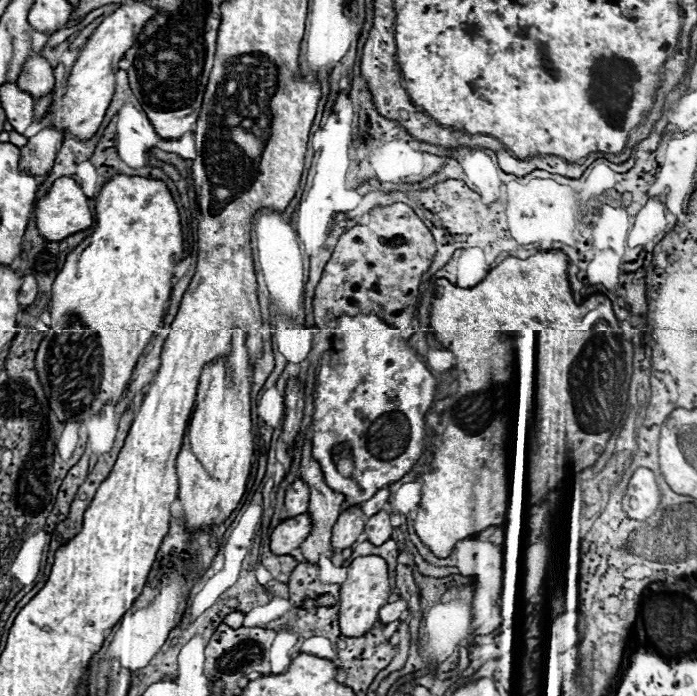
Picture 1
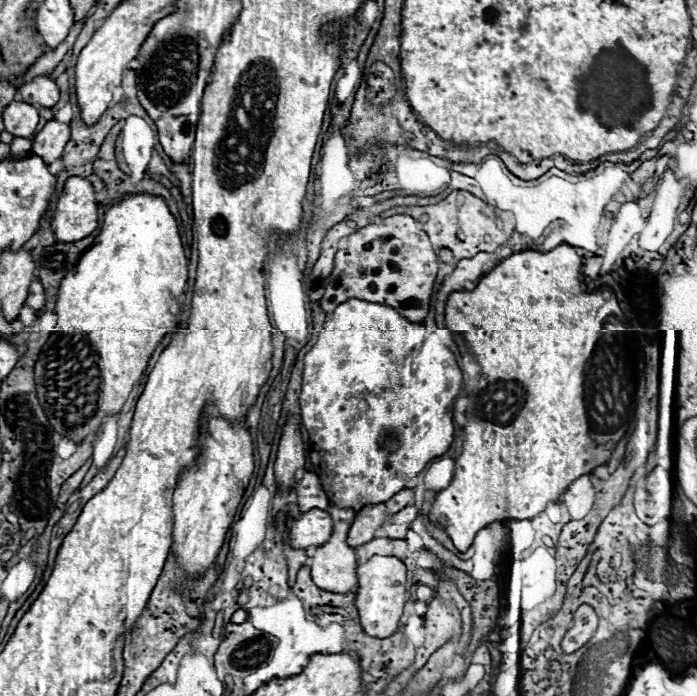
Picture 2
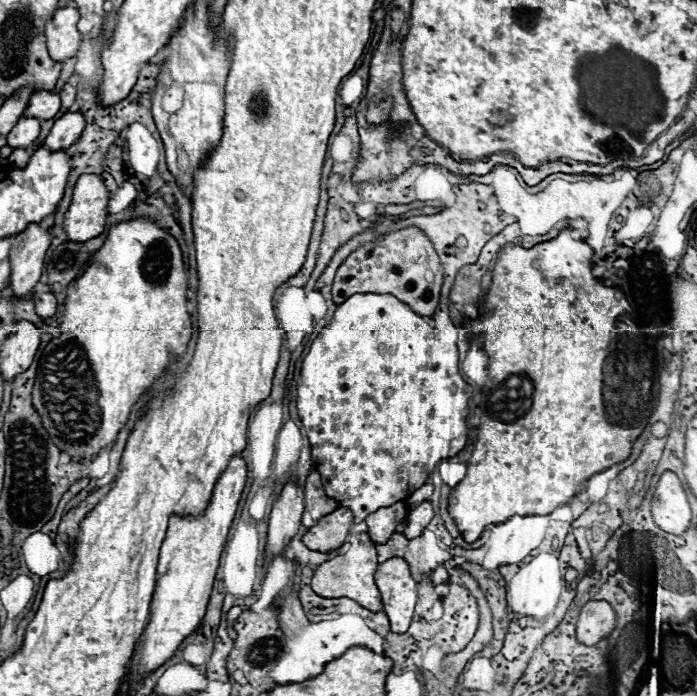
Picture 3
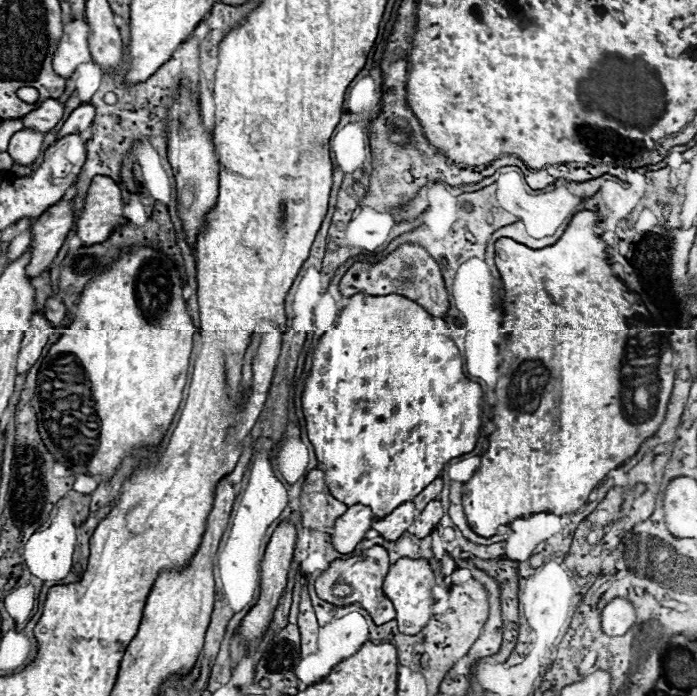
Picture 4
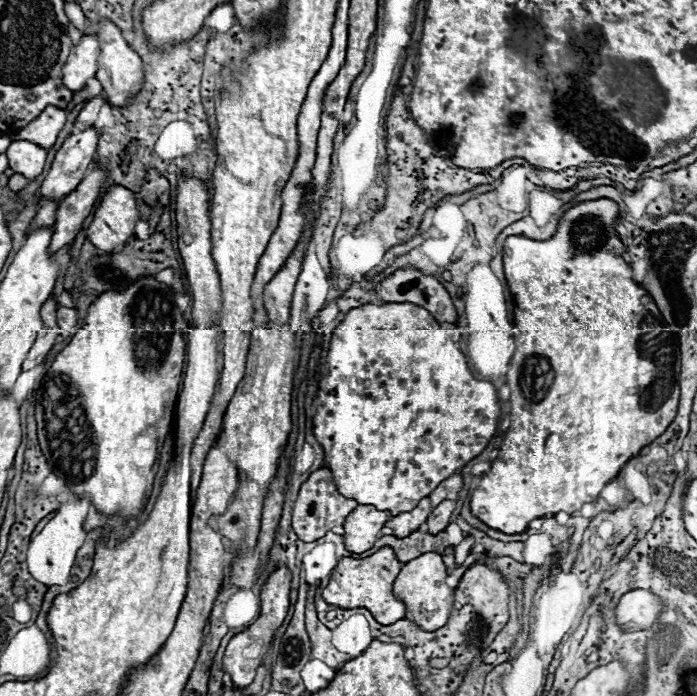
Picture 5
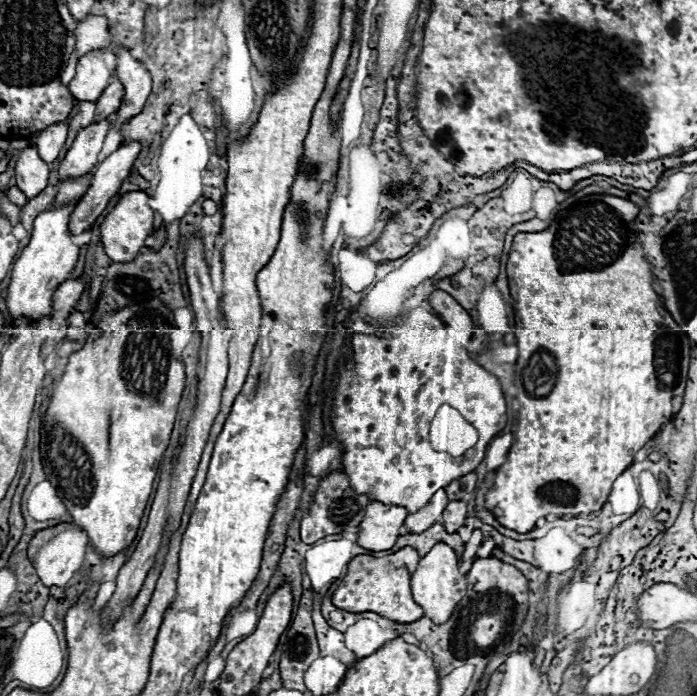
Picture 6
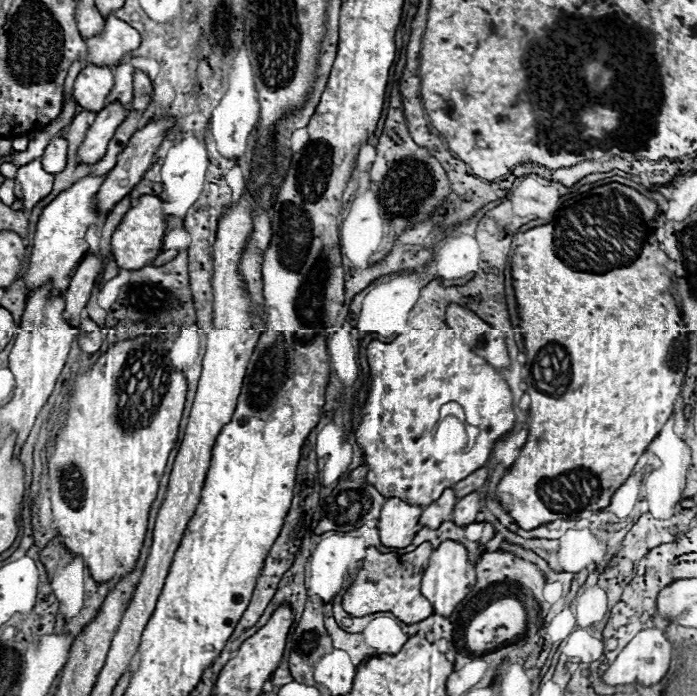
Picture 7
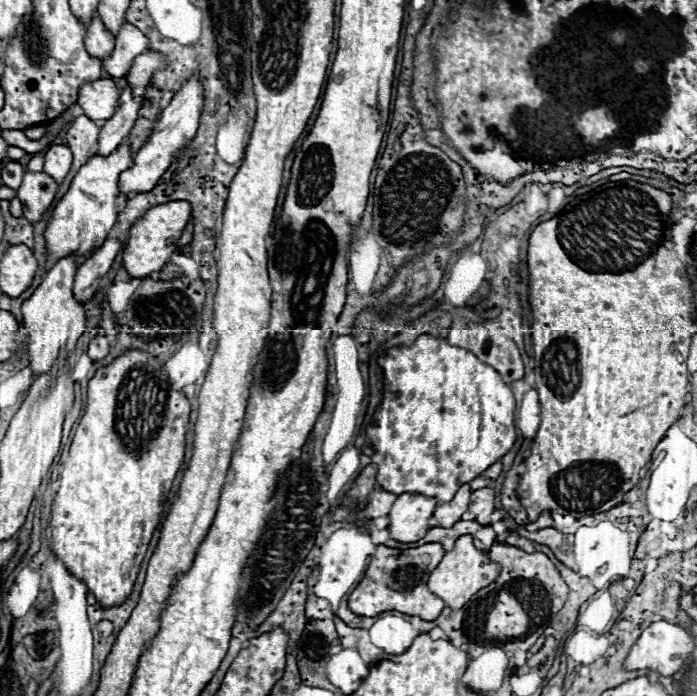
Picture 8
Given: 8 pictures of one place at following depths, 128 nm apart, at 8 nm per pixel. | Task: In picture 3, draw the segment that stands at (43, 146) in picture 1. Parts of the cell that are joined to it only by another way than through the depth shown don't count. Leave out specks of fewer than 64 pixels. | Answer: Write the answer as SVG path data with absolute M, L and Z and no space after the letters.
M66 112L62 118L58 118L50 130L50 134L44 140L44 146L50 152L58 152L64 150L68 146L74 144L74 140L78 140L80 132L84 128L84 118L80 112Z

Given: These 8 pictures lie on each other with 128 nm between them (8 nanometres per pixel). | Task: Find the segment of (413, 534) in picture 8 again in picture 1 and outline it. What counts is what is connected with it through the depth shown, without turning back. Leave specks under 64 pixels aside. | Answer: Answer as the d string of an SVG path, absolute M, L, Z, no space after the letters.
M298 514L294 518L286 518L278 524L270 536L270 550L276 556L290 554L310 532L310 516Z

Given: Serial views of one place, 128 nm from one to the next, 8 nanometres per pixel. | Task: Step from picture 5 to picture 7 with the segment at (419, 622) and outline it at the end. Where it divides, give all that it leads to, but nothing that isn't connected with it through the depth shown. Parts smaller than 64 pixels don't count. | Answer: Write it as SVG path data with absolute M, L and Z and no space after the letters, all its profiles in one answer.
M446 540L432 552L428 568L424 570L424 576L422 576L422 582L420 582L420 592L432 604L434 614L450 616L454 612L454 608L470 592L474 580L476 580L476 572L474 572L474 566L468 564L466 548L460 542Z

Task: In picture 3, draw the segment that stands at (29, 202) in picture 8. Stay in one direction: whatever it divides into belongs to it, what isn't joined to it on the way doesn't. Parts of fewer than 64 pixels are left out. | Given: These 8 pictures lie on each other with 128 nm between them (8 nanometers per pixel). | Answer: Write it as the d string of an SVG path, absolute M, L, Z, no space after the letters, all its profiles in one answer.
M20 116L8 134L8 144L12 148L28 148L38 138L38 132L40 132L40 120L38 118Z

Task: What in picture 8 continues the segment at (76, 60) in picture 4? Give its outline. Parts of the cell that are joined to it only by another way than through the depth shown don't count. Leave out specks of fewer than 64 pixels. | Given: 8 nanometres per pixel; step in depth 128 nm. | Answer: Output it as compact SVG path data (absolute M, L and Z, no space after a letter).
M110 78L84 82L78 90L78 104L92 120L108 120L114 114L120 90Z

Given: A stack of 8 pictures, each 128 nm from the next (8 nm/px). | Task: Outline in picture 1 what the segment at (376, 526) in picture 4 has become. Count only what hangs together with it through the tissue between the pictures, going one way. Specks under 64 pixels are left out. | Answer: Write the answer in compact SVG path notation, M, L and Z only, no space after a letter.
M352 506L348 510L344 510L336 524L332 526L332 548L334 552L342 552L344 548L350 548L358 536L362 534L364 530L364 522L366 522L366 516L362 514L360 506Z

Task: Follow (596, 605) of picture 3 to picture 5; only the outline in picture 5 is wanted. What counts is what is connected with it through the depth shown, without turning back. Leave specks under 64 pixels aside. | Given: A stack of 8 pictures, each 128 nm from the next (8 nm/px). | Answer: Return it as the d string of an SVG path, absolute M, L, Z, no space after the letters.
M632 590L624 594L616 606L616 624L624 632L648 630L654 622L658 622L660 614L658 598L648 590Z

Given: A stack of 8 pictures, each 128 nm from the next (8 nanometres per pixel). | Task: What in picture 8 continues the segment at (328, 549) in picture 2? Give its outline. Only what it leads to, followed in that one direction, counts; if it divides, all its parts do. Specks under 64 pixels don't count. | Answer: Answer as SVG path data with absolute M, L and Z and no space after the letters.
M430 542L420 548L408 548L408 550L398 550L398 548L388 548L384 544L376 546L376 552L370 558L370 564L360 580L360 584L352 590L348 596L348 608L358 614L358 616L378 616L380 612L388 610L398 610L408 616L418 616L422 620L436 620L444 608L442 600L438 596L430 596L426 592L426 576L434 570L434 564L442 560L442 544Z

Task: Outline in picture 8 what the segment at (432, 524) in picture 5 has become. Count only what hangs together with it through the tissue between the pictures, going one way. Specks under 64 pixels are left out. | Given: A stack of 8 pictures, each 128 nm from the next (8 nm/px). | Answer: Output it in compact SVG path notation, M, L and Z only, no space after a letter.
M492 488L474 490L470 496L468 512L474 514L474 520L478 524L490 524L490 514L494 512L494 502L496 502L496 494Z

